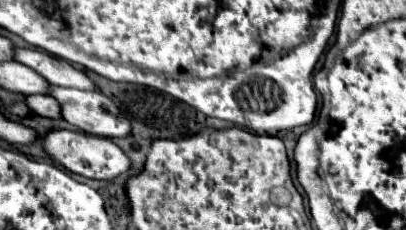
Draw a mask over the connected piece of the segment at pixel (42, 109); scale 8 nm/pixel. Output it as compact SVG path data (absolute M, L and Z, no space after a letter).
M29 95L27 97L27 105L31 107L33 113L41 115L41 117L49 117L49 119L63 119L59 115L59 103L55 103L55 99L51 99L49 95Z

